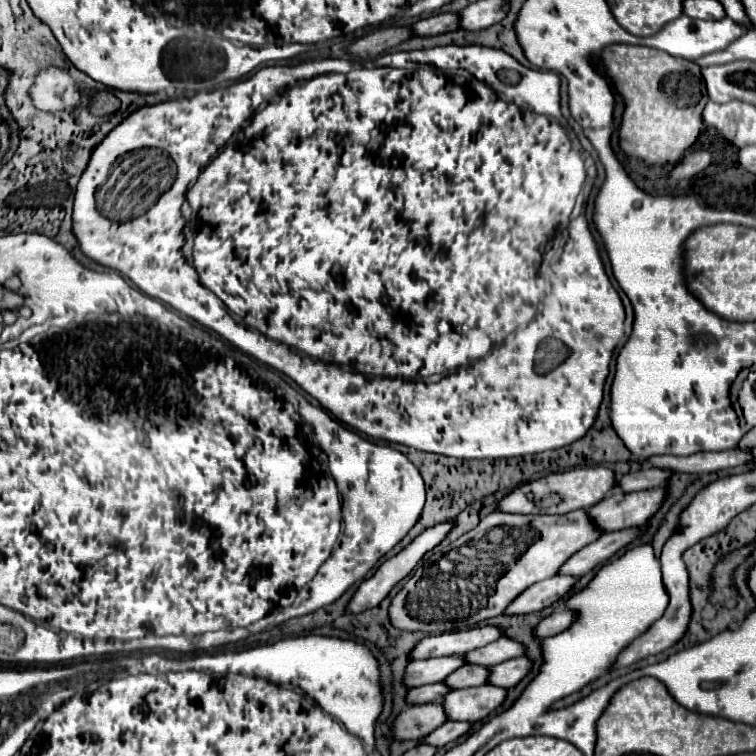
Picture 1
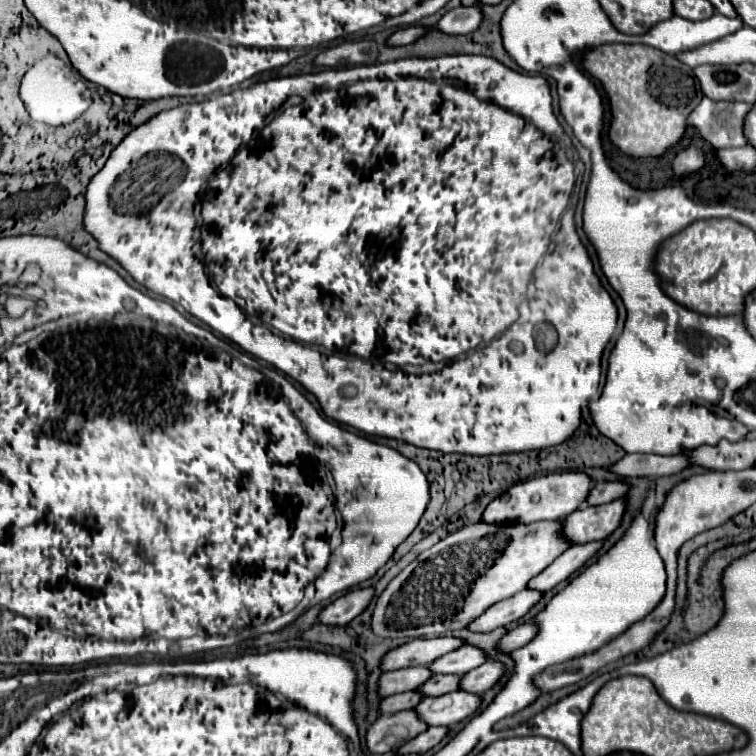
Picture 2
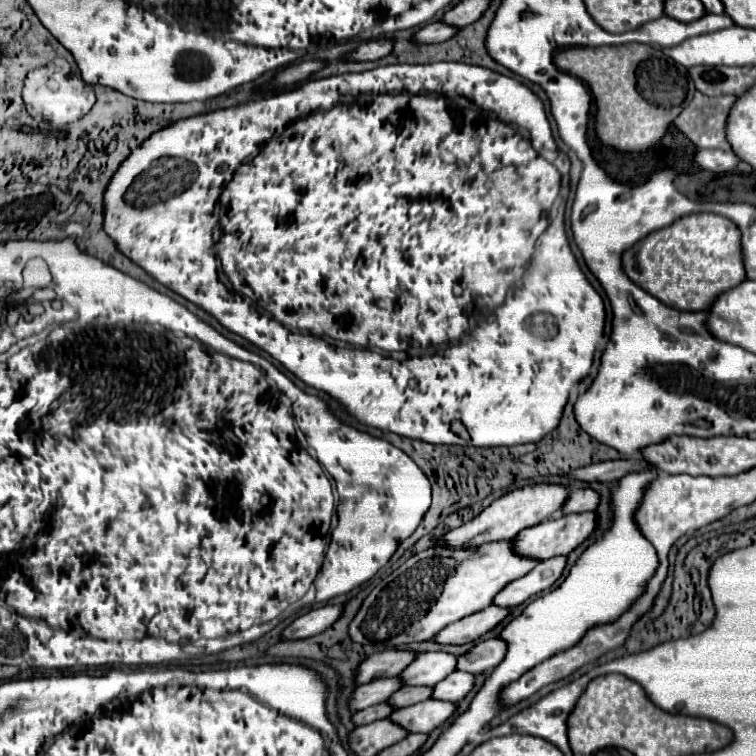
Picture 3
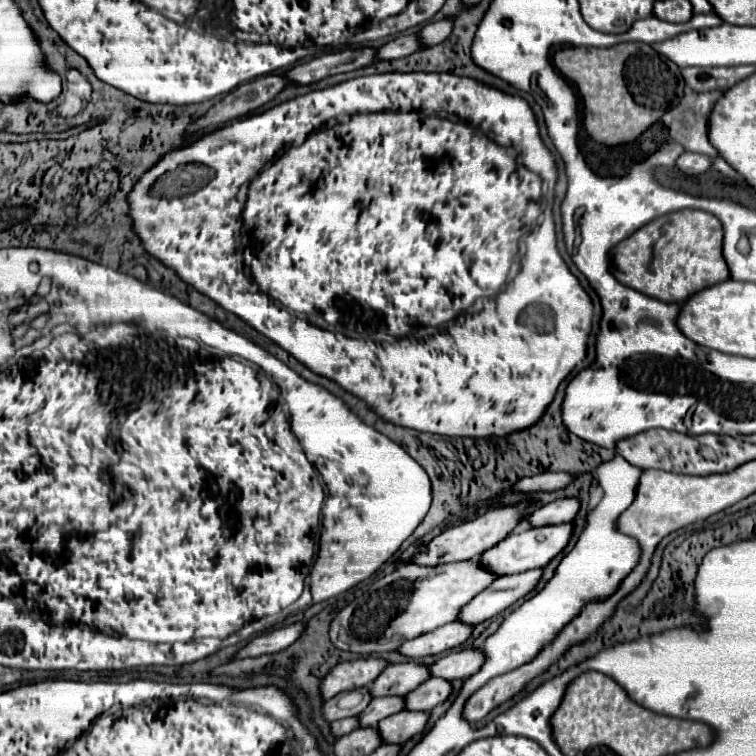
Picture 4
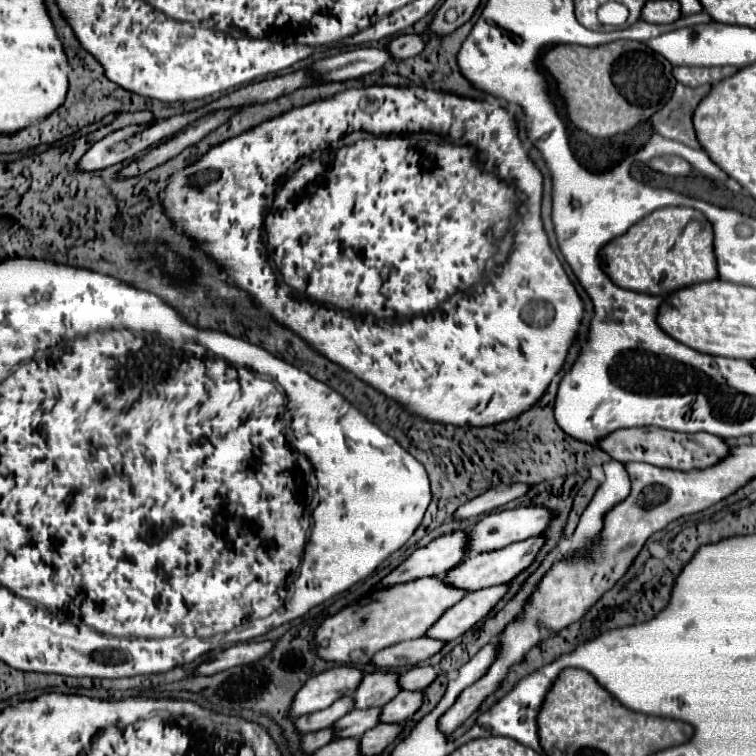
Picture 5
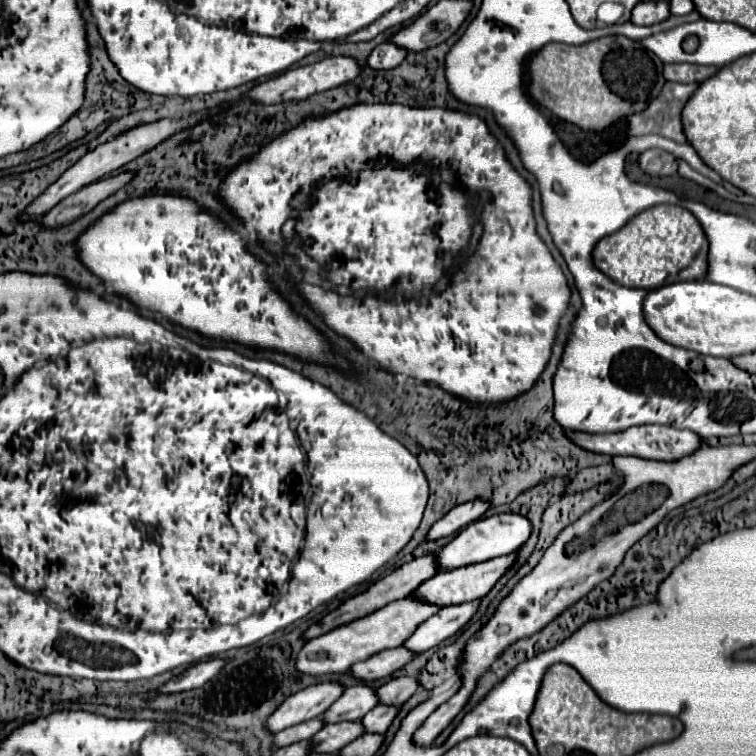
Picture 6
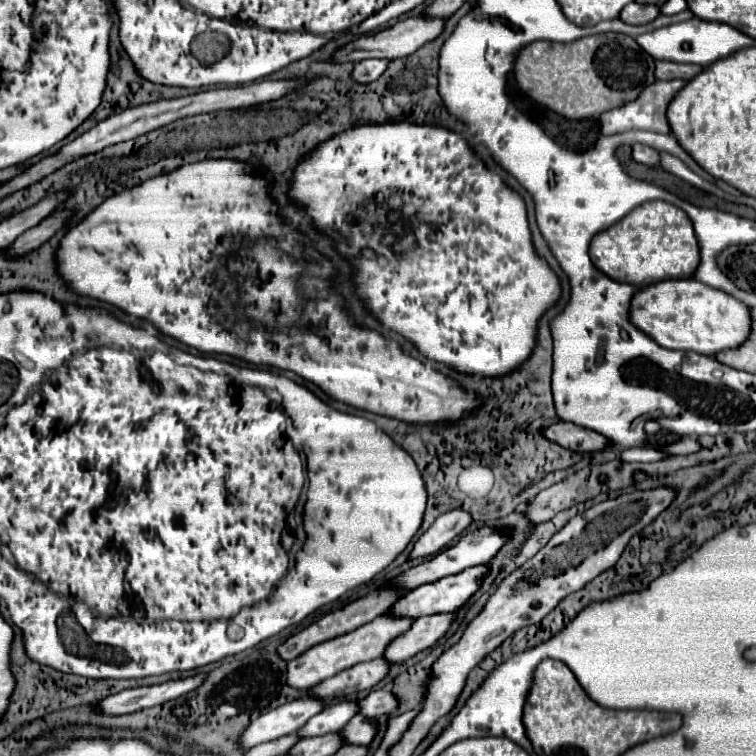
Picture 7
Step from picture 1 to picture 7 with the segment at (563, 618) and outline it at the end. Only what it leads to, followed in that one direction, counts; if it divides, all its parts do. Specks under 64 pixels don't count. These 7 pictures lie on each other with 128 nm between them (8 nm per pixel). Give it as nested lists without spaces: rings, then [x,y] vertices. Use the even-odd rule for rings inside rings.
[[[372,690],[364,700],[358,702],[360,704],[360,712],[368,718],[378,718],[384,714],[390,714],[392,710],[396,710],[396,694],[394,692],[386,692],[386,690]]]

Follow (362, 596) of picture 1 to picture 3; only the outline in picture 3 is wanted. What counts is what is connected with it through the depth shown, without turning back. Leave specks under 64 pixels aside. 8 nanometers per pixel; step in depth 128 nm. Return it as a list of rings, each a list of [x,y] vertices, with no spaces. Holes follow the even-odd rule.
[[[328,604],[320,606],[316,610],[310,610],[308,614],[296,618],[286,630],[284,630],[284,640],[298,640],[298,638],[308,638],[324,632],[328,626],[332,626],[340,614],[344,612],[344,604]]]

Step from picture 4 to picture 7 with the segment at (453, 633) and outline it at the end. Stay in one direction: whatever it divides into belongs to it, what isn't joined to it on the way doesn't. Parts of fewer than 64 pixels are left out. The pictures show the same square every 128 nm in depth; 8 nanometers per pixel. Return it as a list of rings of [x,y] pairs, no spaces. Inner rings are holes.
[[[384,658],[356,664],[348,670],[342,670],[340,674],[336,674],[332,678],[320,682],[318,686],[314,686],[310,690],[310,694],[332,702],[338,696],[350,696],[360,690],[370,690],[390,672],[390,666],[392,666],[392,662],[388,662]]]

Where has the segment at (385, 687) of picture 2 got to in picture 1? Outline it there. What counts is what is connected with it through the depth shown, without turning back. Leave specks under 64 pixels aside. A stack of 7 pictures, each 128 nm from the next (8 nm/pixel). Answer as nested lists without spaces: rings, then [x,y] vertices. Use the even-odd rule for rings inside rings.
[[[442,656],[442,658],[428,658],[428,660],[412,660],[406,668],[406,686],[416,688],[424,684],[442,682],[444,676],[450,676],[456,668],[464,666],[464,656]]]

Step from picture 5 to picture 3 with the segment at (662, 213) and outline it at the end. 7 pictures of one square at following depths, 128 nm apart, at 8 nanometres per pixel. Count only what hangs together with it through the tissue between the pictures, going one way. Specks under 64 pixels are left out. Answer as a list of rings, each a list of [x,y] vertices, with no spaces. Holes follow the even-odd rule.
[[[718,214],[684,216],[630,248],[624,254],[624,270],[630,280],[664,304],[686,312],[706,312],[724,290],[746,280],[740,228]]]

